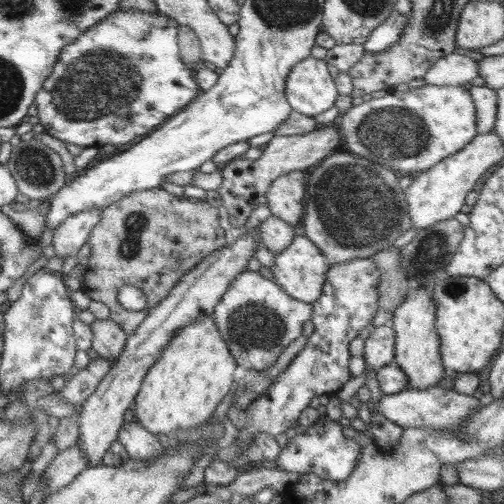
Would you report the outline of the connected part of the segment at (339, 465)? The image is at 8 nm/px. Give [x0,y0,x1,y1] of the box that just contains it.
[276,415,362,482]

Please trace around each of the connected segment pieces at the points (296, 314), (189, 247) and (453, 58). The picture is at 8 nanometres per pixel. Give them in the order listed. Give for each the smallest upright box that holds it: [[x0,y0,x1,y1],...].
[[211,270,312,371],[83,186,227,335],[423,54,480,86]]

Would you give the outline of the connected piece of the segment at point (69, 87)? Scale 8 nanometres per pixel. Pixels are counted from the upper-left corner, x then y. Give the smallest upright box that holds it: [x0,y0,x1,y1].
[34,11,200,146]

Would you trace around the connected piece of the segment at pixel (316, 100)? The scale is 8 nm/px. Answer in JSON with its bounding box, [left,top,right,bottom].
[285,56,339,117]

